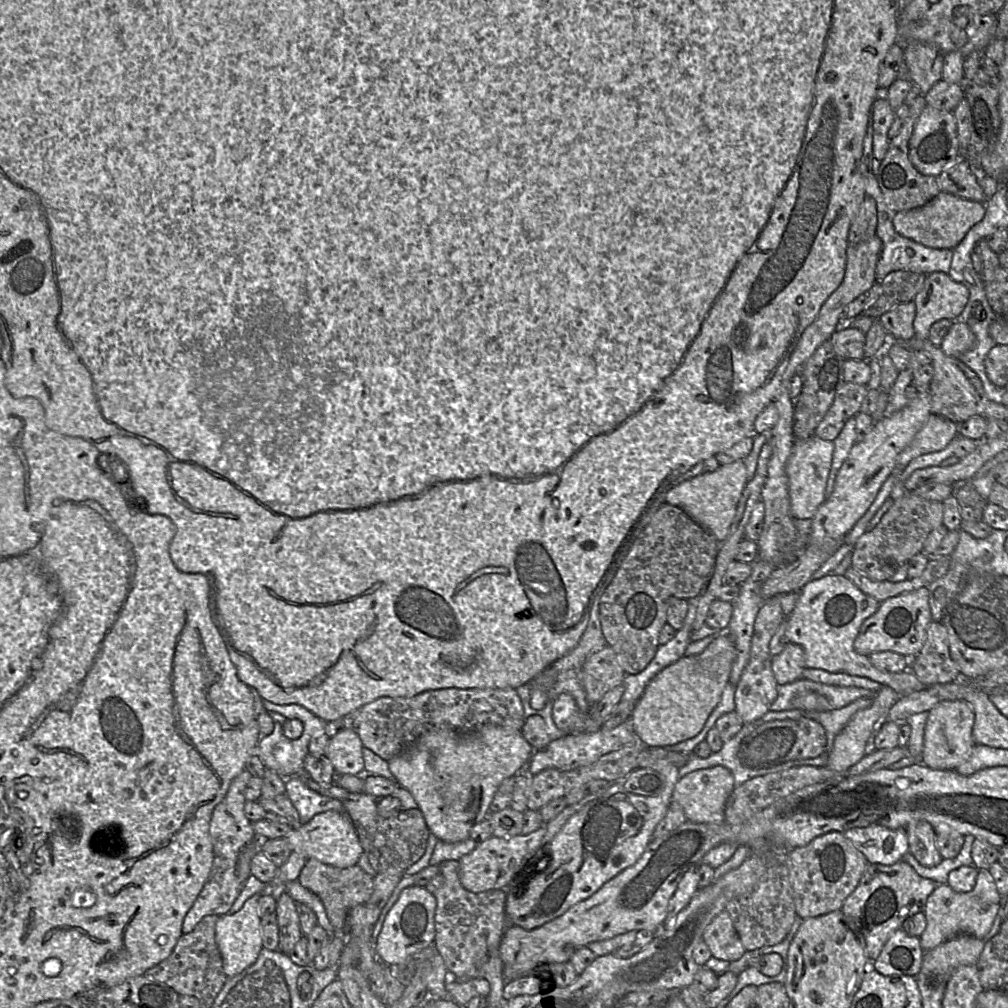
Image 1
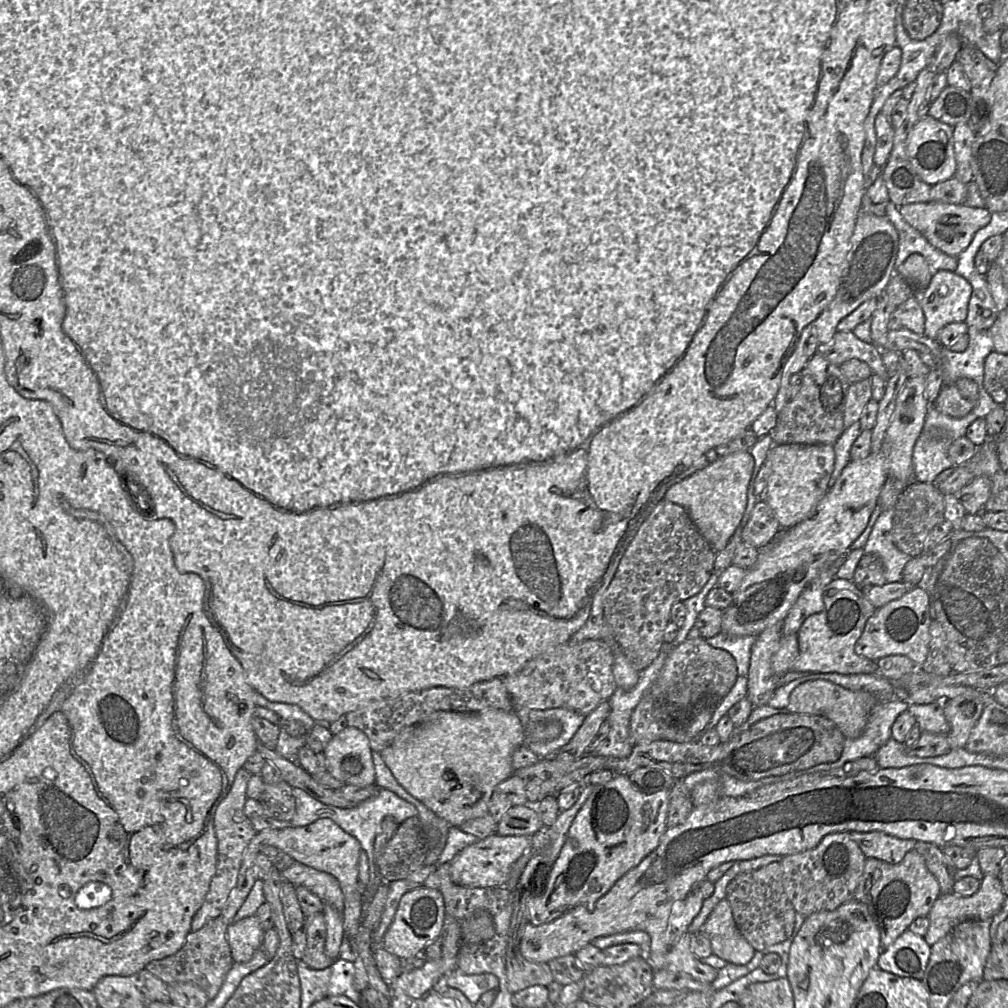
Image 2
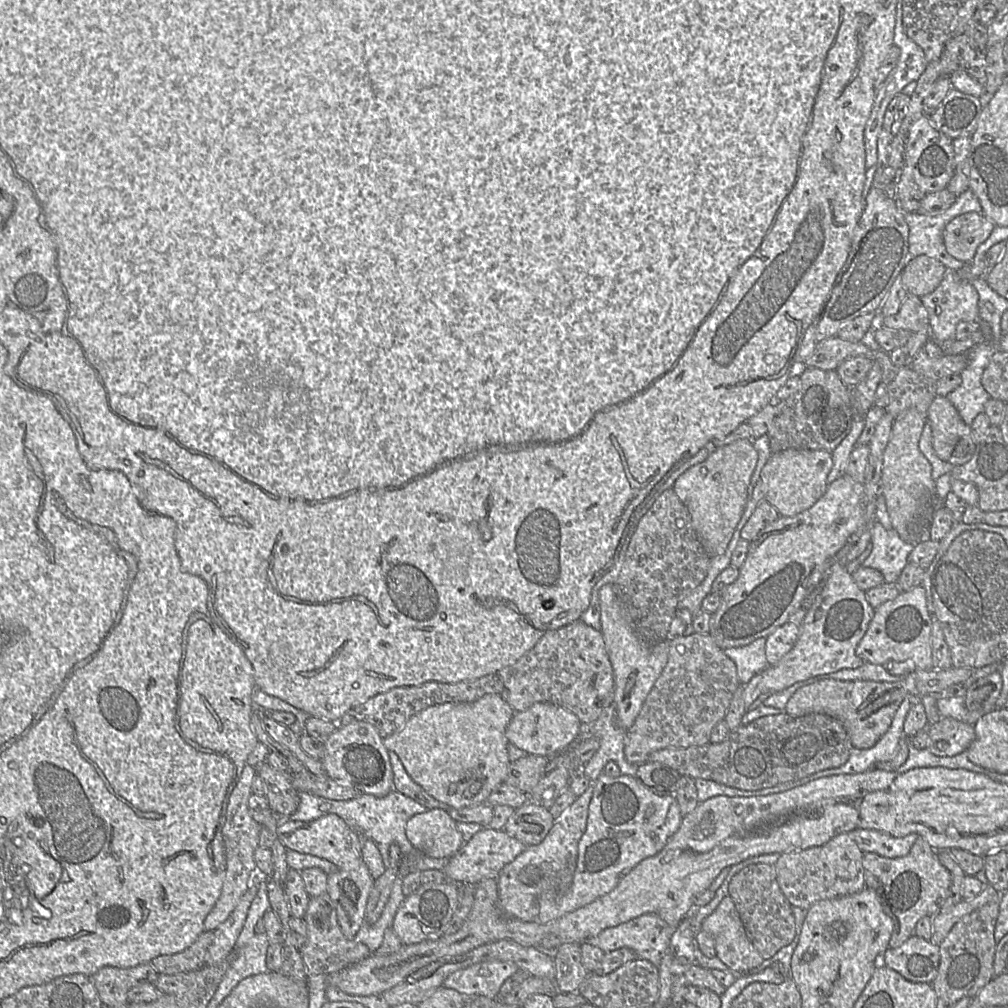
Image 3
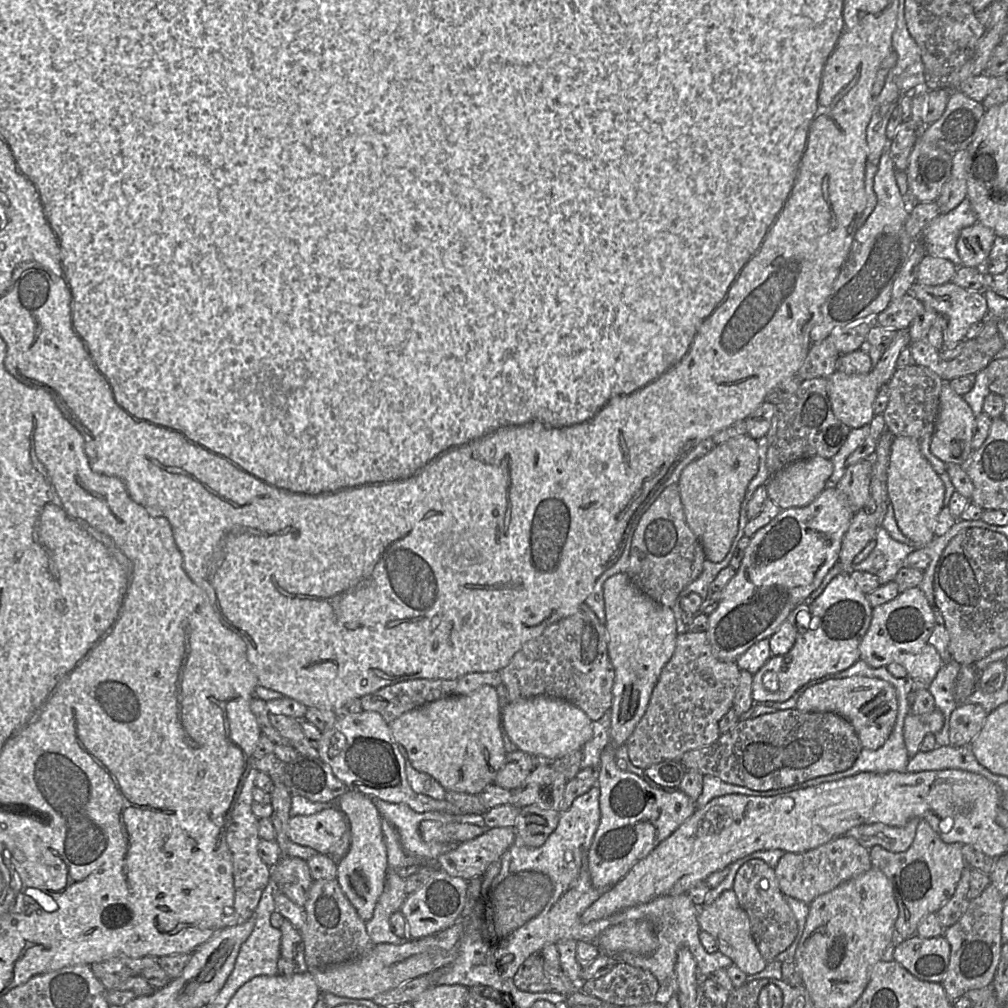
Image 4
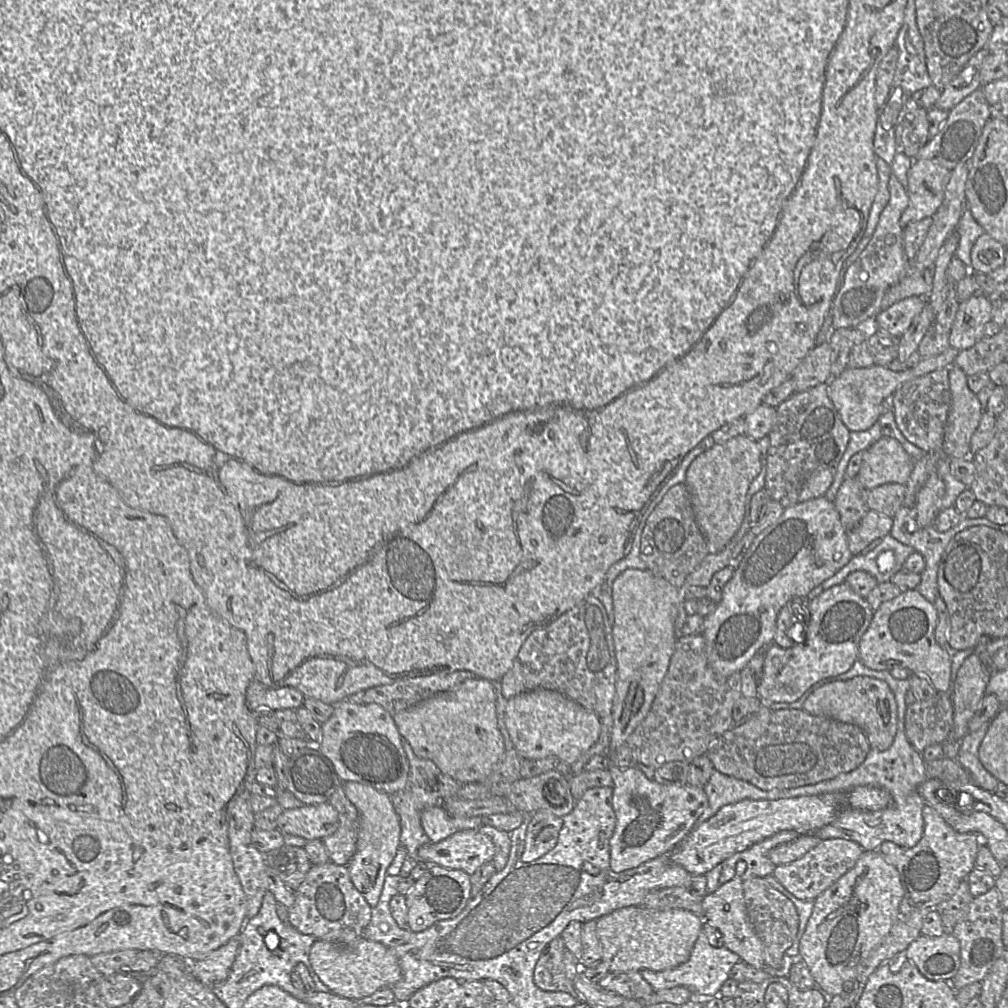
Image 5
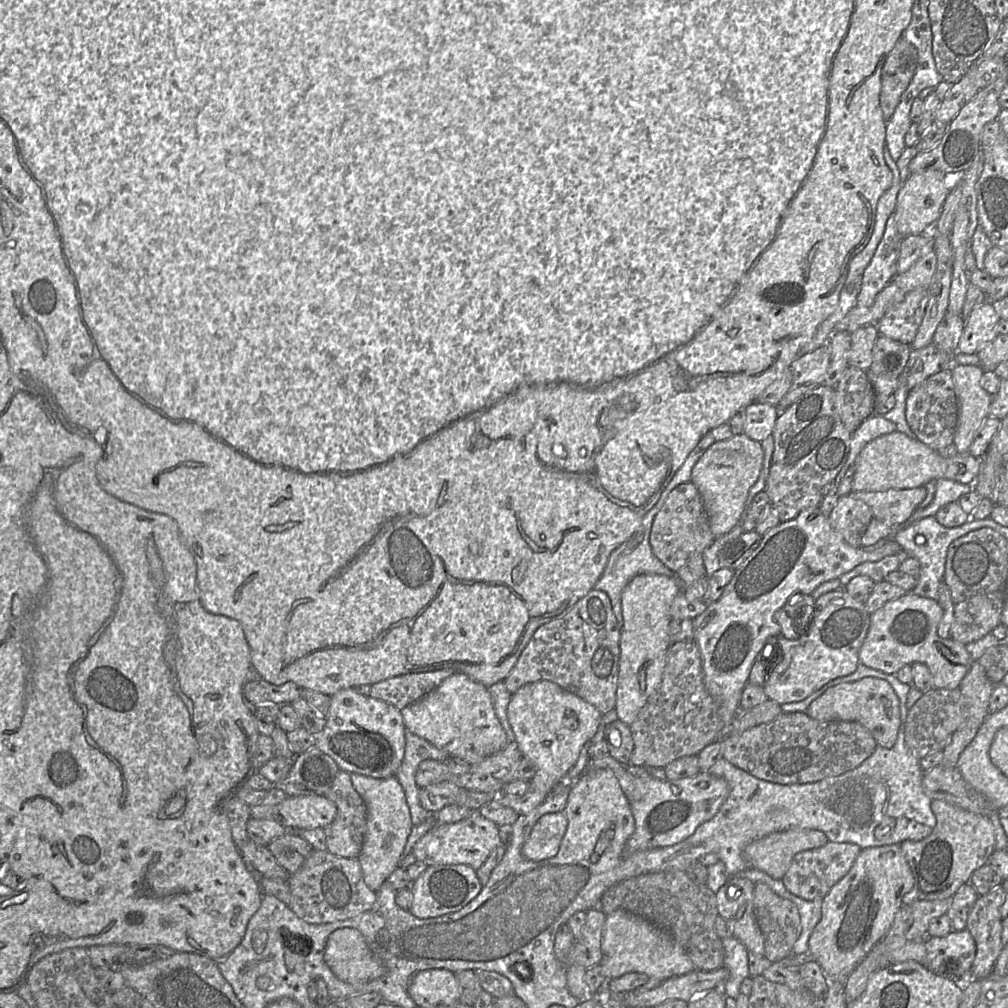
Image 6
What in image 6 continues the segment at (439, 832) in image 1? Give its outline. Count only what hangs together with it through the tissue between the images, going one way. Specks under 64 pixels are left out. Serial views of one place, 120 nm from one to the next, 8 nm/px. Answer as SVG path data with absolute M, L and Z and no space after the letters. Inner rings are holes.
M461 672L447 677L439 687L400 711L406 730L455 760L477 763L508 743L488 688Z

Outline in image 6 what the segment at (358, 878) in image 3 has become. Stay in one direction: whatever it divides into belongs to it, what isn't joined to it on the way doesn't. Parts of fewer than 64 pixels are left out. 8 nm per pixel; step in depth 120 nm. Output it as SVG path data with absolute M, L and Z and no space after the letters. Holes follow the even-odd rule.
M351 774L351 782L367 808L363 845L357 857L365 884L377 892L389 875L399 867L401 854L413 828L405 793L396 776L377 779L361 774Z

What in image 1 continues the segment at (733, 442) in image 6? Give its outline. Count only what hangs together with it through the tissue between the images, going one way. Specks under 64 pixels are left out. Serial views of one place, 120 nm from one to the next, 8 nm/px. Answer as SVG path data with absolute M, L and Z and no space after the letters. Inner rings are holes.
M741 459L736 460L729 464L719 465L719 467L713 472L696 476L682 482L679 485L676 485L667 493L665 497L665 503L682 509L707 533L713 536L719 543L722 543L728 538L730 534L730 526L736 515L737 505L747 482L747 468L745 463Z

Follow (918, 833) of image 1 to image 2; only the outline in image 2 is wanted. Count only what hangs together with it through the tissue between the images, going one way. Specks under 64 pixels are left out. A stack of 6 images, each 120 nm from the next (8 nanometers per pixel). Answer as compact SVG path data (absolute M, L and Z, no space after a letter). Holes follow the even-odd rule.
M917 841L914 849L925 859L928 870L938 880L941 893L953 892L957 868L943 849L929 842Z

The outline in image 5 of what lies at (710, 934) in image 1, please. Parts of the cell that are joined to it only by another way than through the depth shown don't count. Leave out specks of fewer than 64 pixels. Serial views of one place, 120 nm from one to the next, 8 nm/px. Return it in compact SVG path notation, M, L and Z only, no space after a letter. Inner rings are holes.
M734 876L730 881L720 885L715 892L706 894L702 898L702 908L704 922L721 932L724 947L736 953L744 963L756 969L764 969L763 946L747 913L743 880L740 876Z

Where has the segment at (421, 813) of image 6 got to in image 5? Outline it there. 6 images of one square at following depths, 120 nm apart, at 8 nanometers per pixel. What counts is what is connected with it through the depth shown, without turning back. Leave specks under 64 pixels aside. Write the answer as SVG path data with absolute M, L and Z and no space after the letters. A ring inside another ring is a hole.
M403 738L401 745L409 763L408 781L404 789L390 795L390 797L394 810L400 820L400 846L403 846L406 849L407 857L411 857L419 861L417 854L418 849L430 842L422 828L420 816L424 809L441 805L442 798L437 791L436 783L437 776L441 773L441 771L433 761L417 757L409 742Z

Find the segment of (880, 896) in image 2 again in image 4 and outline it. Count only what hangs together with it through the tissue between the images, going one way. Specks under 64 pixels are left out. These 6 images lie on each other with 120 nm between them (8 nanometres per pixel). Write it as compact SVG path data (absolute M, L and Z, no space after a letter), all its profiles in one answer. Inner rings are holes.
M921 819L913 843L908 850L893 853L880 846L869 850L872 867L882 871L892 882L899 909L895 922L894 943L916 933L919 923L930 913L936 913L954 894L967 864L962 854L963 844L948 844L942 841L930 824Z

